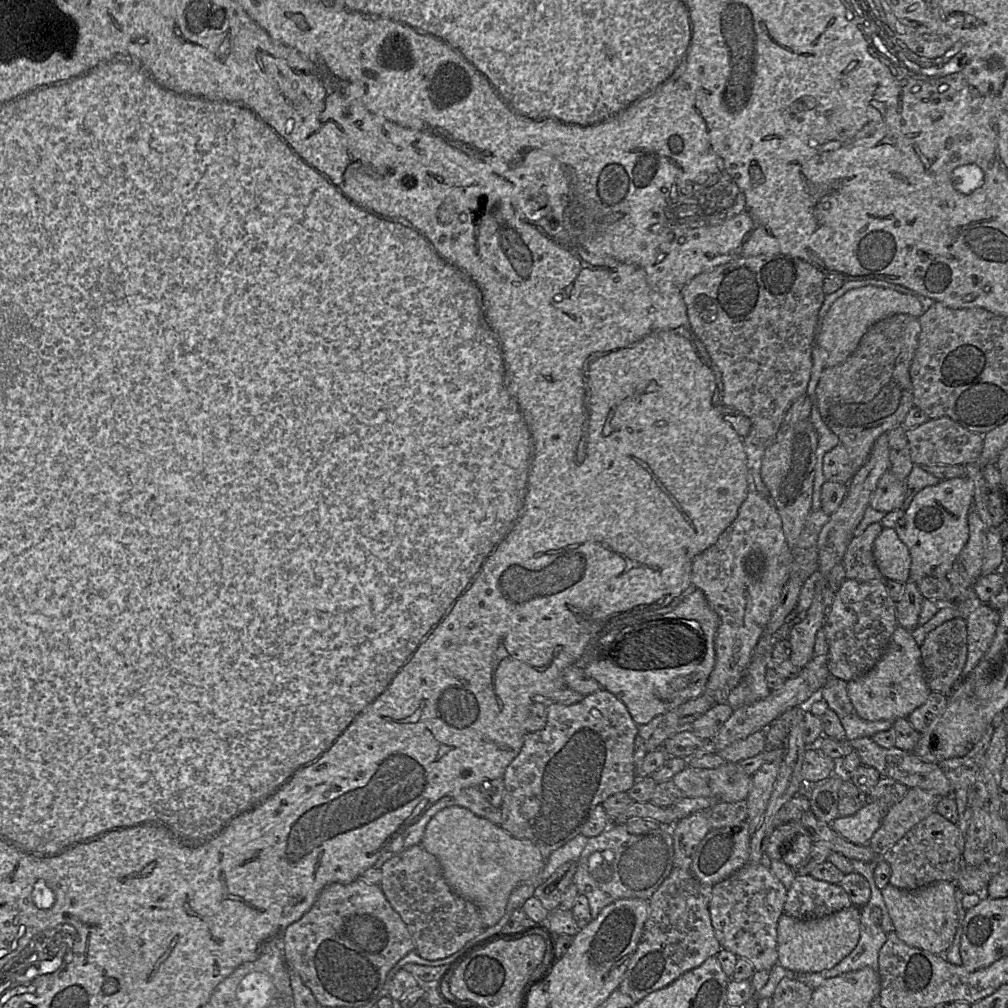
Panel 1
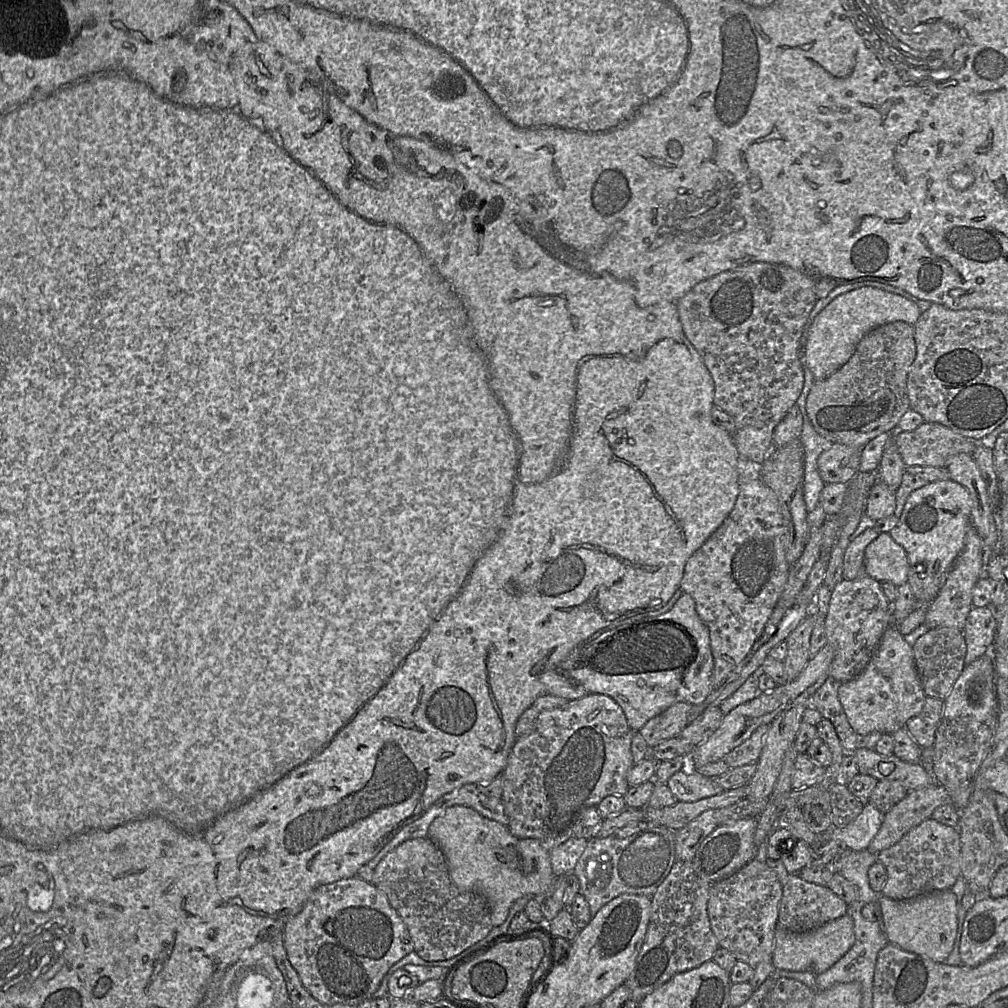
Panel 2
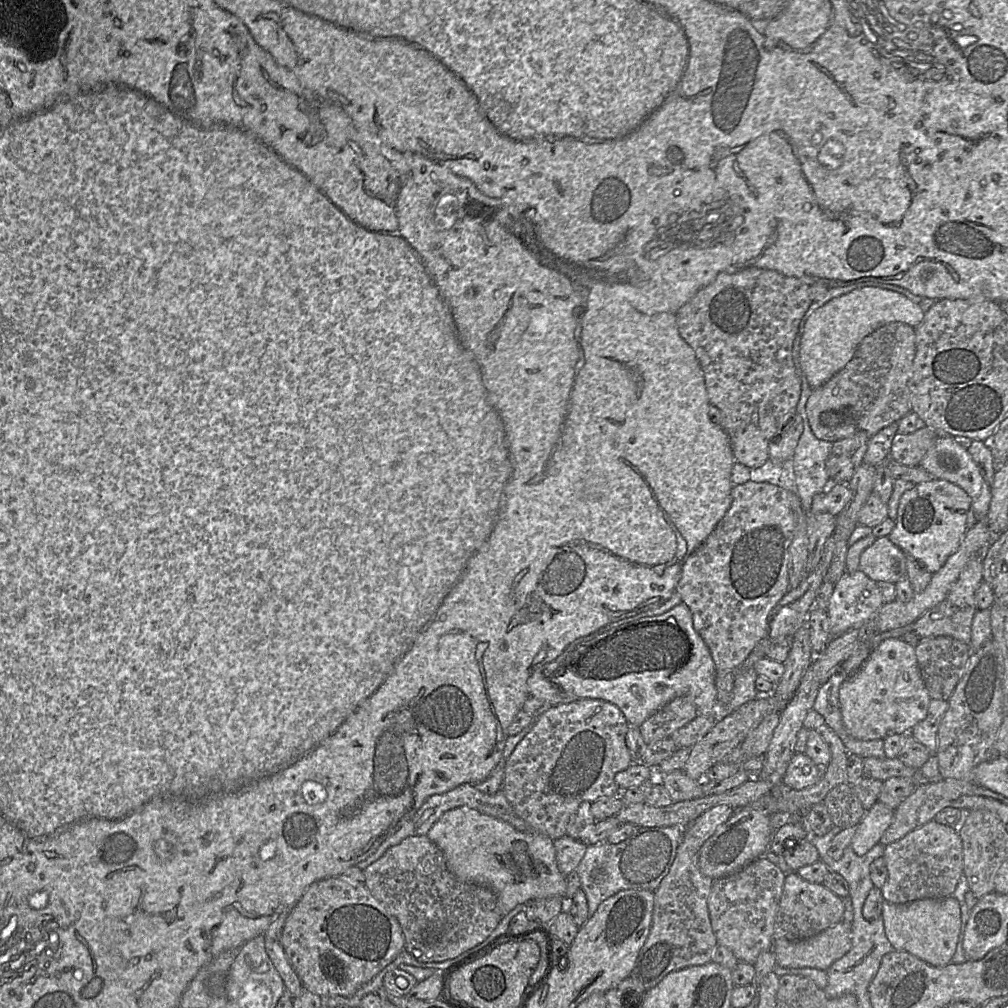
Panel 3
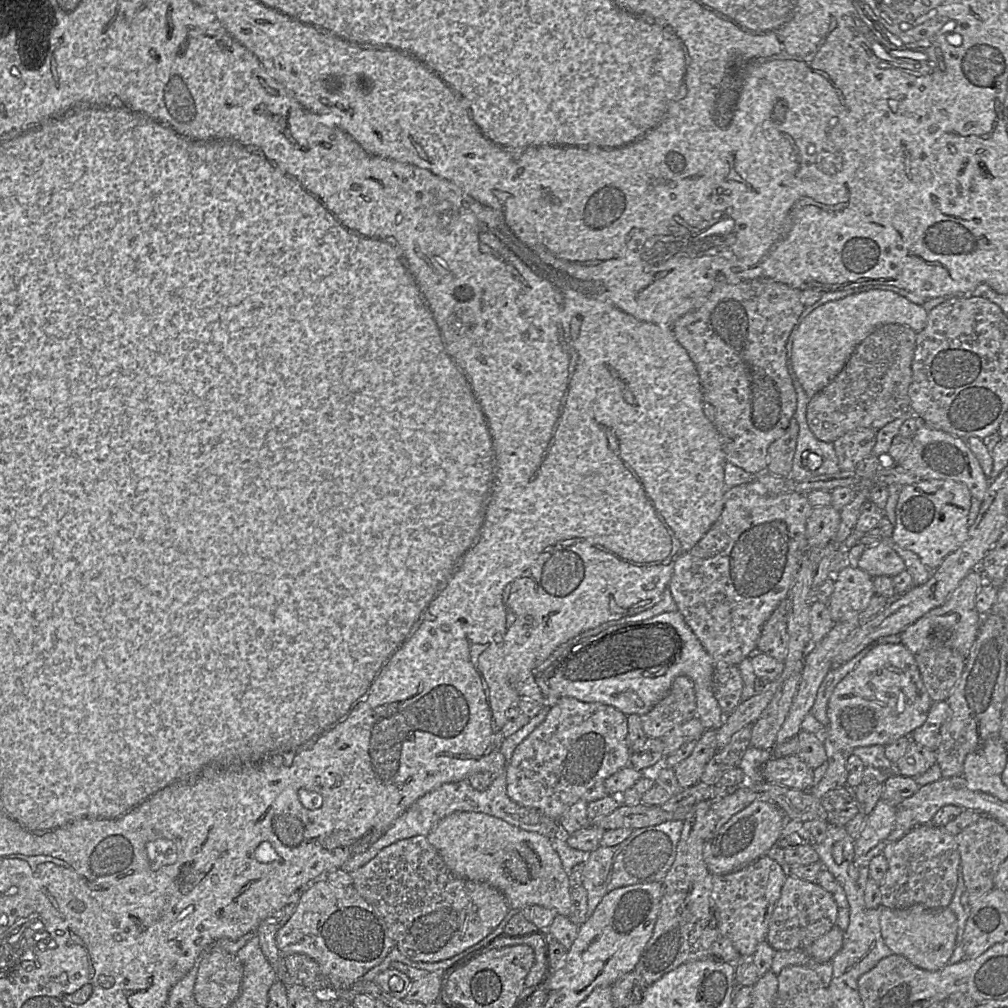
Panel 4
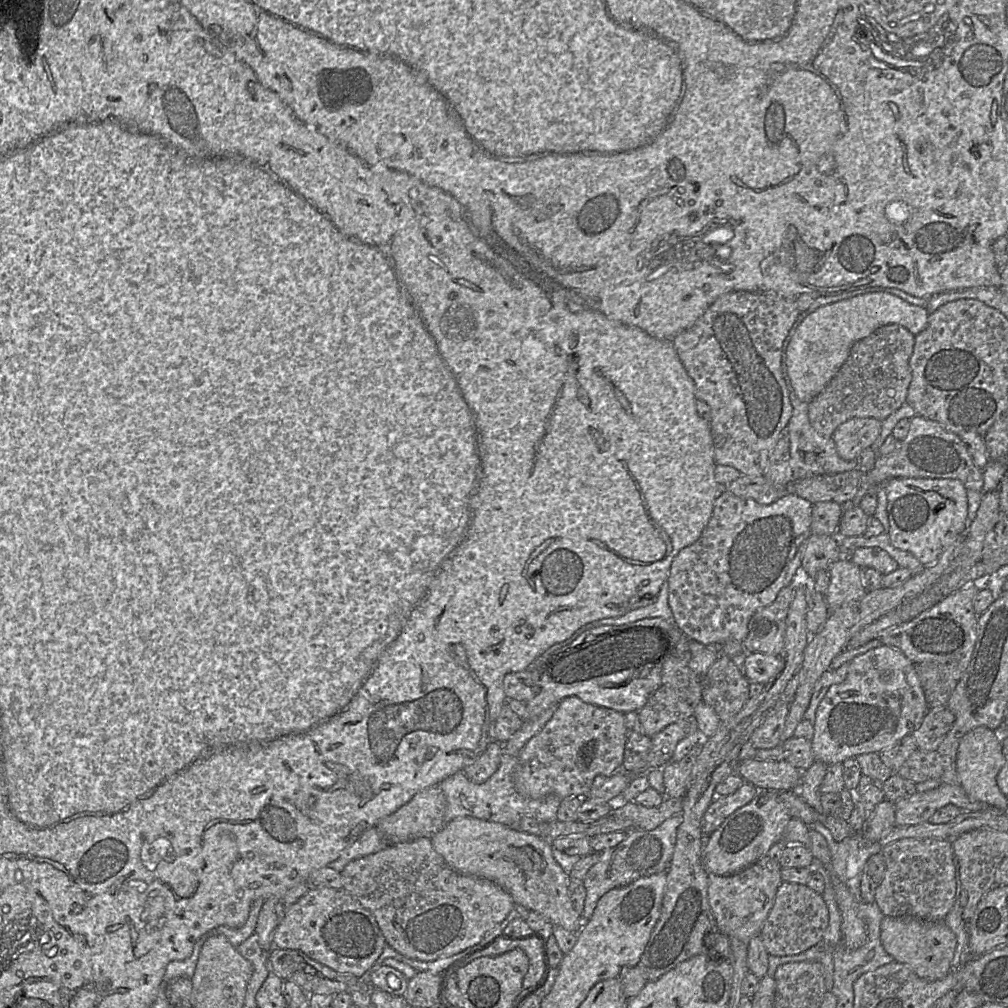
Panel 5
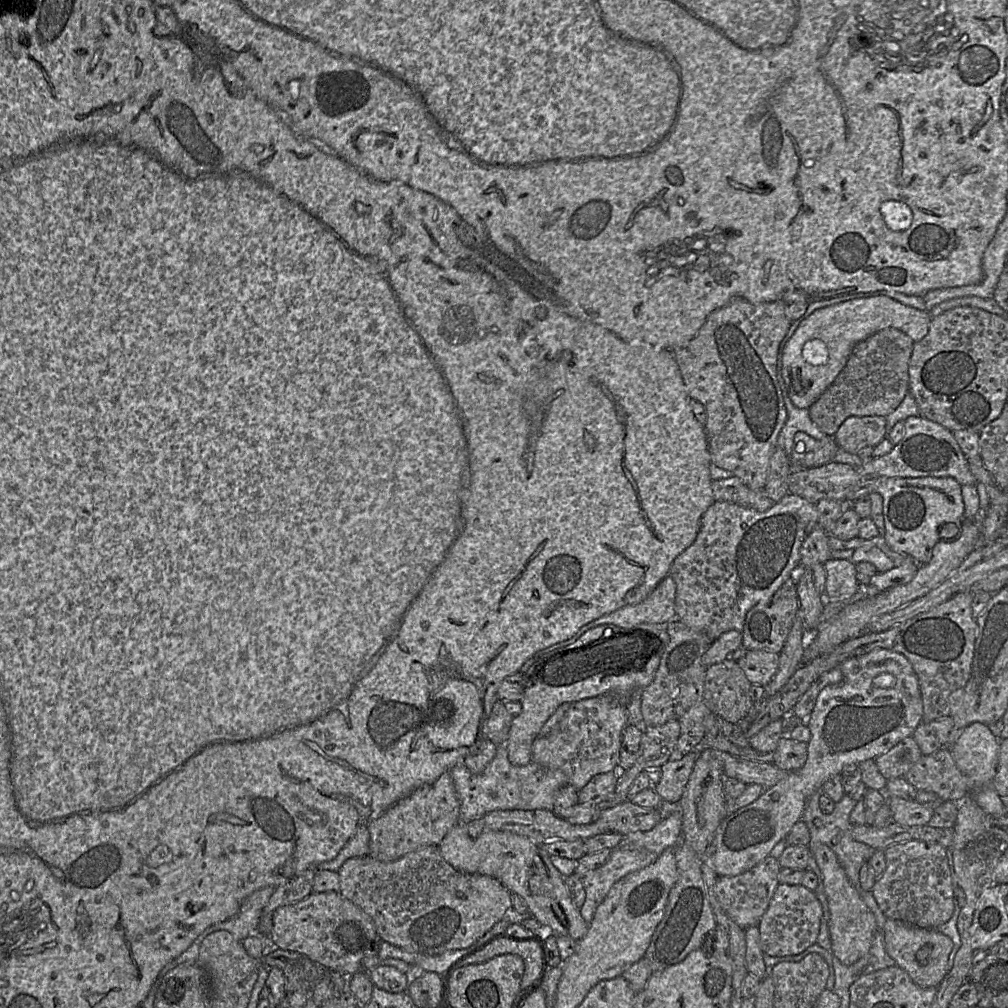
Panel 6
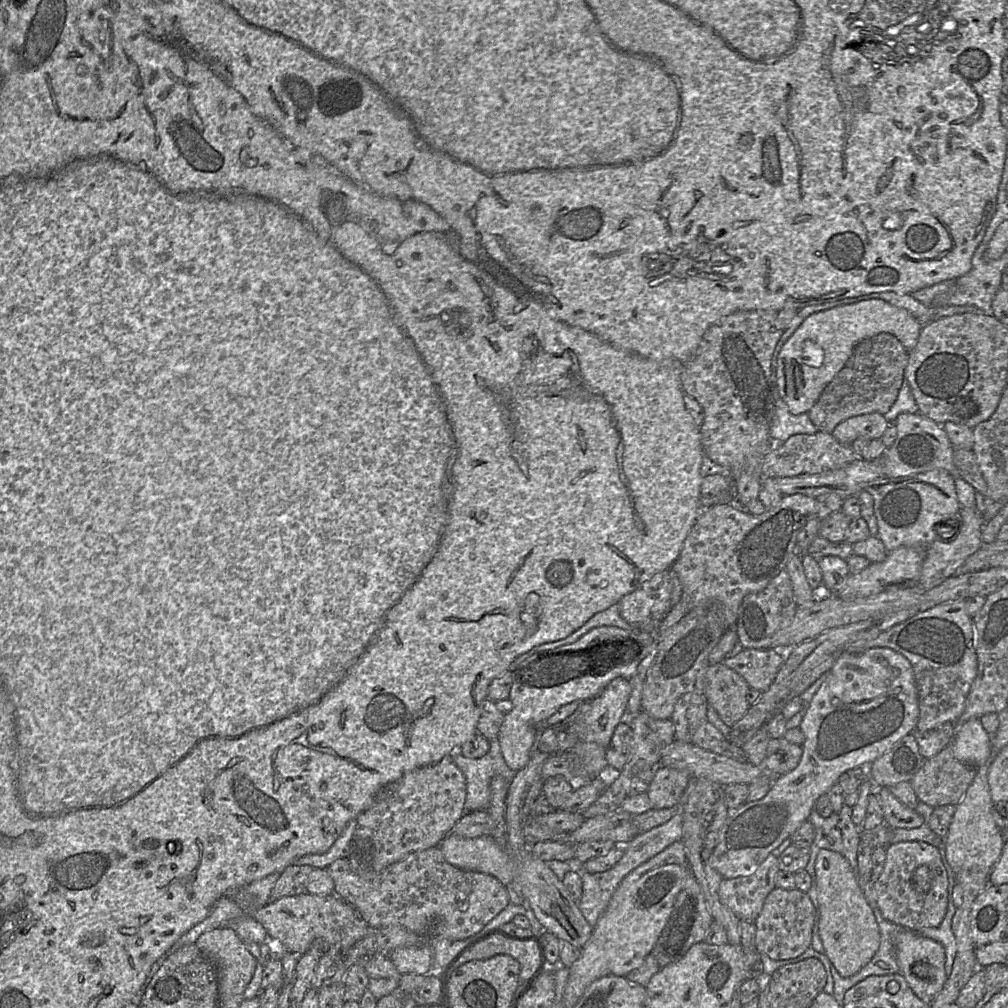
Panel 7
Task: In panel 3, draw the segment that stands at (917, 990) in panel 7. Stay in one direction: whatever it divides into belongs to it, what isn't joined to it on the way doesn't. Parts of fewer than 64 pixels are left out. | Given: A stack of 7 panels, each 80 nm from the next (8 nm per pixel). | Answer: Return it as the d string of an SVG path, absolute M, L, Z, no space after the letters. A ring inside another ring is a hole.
M953 896L924 898L904 904L884 900L882 918L885 935L894 950L908 952L935 967L951 963L961 927L959 902Z

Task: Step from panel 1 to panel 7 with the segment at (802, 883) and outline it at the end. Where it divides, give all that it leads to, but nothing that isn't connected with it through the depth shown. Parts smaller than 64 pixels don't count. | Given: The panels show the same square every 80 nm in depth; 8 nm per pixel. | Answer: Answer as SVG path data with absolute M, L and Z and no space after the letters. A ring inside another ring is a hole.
M774 888L766 897L762 910L753 922L755 925L755 946L759 954L765 954L772 960L787 960L801 955L812 941L812 929L815 919L815 907L807 894L797 888Z

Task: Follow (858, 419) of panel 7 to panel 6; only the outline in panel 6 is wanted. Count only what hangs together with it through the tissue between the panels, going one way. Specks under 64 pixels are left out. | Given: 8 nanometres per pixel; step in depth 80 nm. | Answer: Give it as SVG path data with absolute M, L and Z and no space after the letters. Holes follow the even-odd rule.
M849 417L838 428L833 438L840 449L850 454L866 446L874 447L886 437L885 417Z

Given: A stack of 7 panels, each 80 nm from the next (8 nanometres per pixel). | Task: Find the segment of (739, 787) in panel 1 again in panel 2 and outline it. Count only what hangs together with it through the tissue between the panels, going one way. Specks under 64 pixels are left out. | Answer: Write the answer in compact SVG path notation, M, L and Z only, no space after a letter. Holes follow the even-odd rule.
M689 767L674 773L666 784L678 801L685 802L694 802L724 791L713 778L697 773Z

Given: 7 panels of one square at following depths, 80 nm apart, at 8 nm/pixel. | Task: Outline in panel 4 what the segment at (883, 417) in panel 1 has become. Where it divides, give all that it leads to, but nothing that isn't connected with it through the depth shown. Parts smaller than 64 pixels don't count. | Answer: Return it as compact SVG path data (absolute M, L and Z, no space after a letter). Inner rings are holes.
M888 324L877 328L856 347L834 380L809 400L807 422L817 439L833 443L845 433L859 428L878 431L911 412L909 386L916 335L907 326Z

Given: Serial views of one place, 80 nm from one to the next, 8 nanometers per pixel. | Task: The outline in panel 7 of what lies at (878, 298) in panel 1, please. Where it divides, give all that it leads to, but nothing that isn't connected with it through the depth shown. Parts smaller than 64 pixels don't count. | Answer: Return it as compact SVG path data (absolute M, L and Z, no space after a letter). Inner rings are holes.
M880 299L860 301L811 314L777 355L775 382L779 397L791 414L808 413L826 386L845 366L858 343L880 333L889 333L911 352L917 345L922 327L907 310Z

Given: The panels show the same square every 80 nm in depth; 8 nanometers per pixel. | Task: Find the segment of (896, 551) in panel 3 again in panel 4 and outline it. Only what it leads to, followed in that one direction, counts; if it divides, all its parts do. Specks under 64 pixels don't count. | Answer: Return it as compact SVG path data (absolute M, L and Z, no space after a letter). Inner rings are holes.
M890 540L868 546L862 552L857 567L871 577L893 578L906 570L903 559L890 546Z

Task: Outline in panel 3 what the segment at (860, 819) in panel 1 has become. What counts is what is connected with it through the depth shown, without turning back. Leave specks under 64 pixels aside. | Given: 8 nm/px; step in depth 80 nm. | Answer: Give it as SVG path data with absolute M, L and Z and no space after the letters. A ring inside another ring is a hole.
M877 801L856 826L856 832L850 844L855 854L863 856L873 846L880 843L884 832L891 825L893 817L894 810Z

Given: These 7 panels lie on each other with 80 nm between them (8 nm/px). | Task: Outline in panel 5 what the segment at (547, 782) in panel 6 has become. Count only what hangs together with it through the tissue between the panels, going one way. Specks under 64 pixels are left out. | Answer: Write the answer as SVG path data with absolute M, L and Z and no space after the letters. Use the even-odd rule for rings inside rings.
M502 754L497 771L481 784L470 781L463 772L457 772L443 779L439 785L446 798L445 823L460 817L473 817L517 829L523 818L540 822L558 820L557 811L562 800L559 796L548 795L538 799L530 799L523 797L516 791L513 782L513 771L517 762L517 757Z

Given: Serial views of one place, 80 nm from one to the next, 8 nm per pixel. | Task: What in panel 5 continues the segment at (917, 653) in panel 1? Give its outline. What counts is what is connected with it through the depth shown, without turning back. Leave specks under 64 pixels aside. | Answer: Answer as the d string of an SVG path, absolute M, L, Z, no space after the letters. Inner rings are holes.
M886 645L873 648L849 662L844 681L829 687L820 701L813 722L811 738L815 761L826 765L842 763L866 753L880 753L893 747L898 741L917 730L928 711L923 688L915 665L898 649Z

